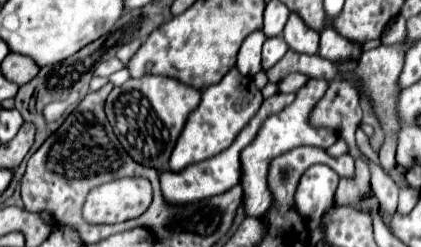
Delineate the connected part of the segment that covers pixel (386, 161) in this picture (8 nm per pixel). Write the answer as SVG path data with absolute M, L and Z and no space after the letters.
M380 45L372 51L364 51L362 57L358 59L360 65L358 65L358 75L362 77L362 83L364 83L364 89L368 91L368 95L374 99L374 105L376 105L376 115L382 123L382 129L386 133L386 143L382 145L380 153L378 153L378 159L380 159L380 165L384 169L384 173L388 175L388 171L394 167L394 155L396 155L396 131L398 131L398 117L396 117L396 99L398 99L398 75L402 71L402 63L404 63L404 53L402 53L404 47L400 45L394 45L394 47L388 47L388 45Z

